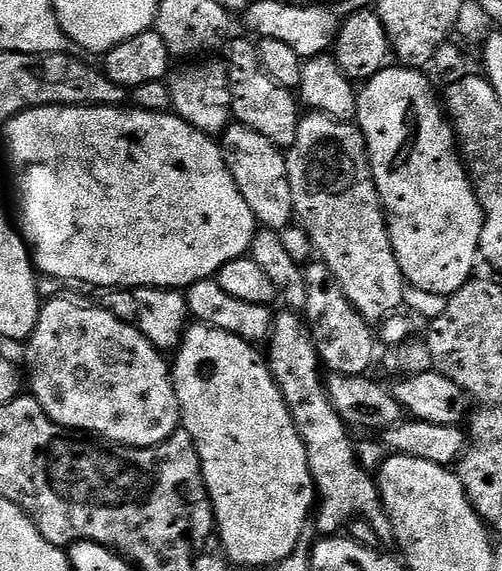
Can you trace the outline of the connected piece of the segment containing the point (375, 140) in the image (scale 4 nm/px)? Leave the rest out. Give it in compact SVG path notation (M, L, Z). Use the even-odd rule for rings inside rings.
M408 67L385 68L382 73L376 73L371 80L364 82L360 86L357 95L357 116L355 124L365 136L365 147L369 150L369 165L373 169L373 178L377 184L377 190L381 196L381 208L385 210L387 224L389 227L389 238L391 247L395 251L395 259L399 263L401 273L406 282L414 289L431 291L440 297L450 298L454 293L462 289L466 283L474 276L473 268L481 257L481 236L483 235L483 223L485 216L481 210L481 204L477 198L477 191L473 187L472 180L467 172L467 166L459 152L457 139L453 131L453 126L443 108L442 102L433 98L433 89L429 86L429 81L424 76L424 72L410 69Z

